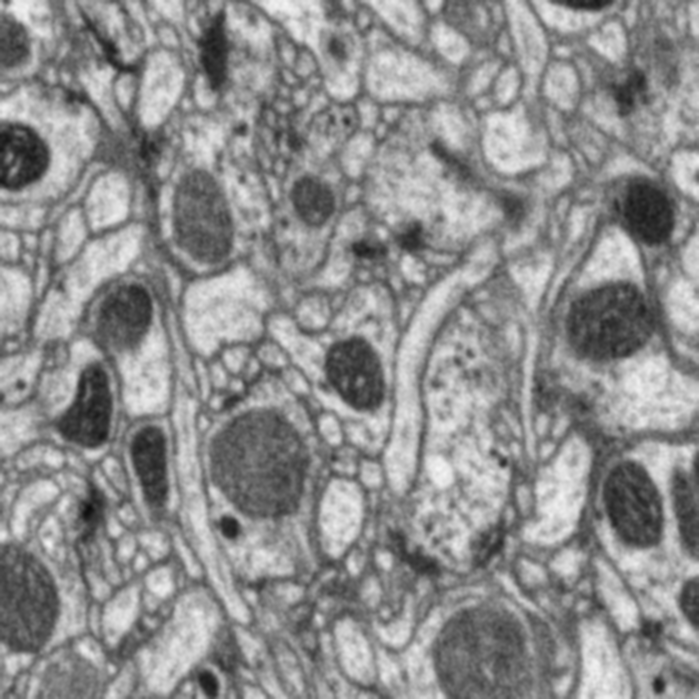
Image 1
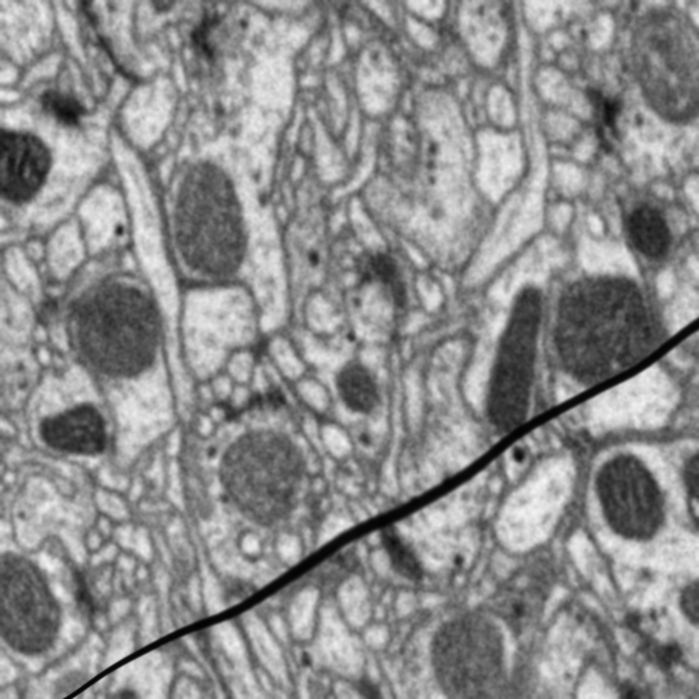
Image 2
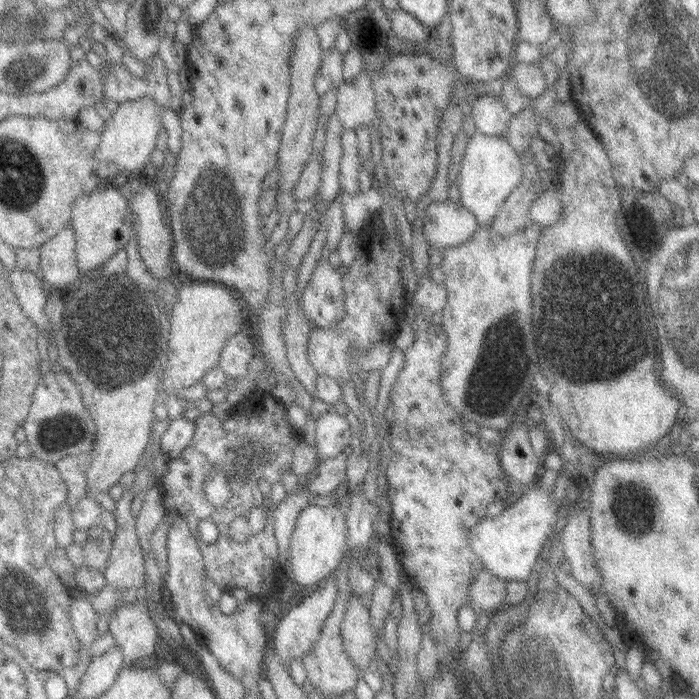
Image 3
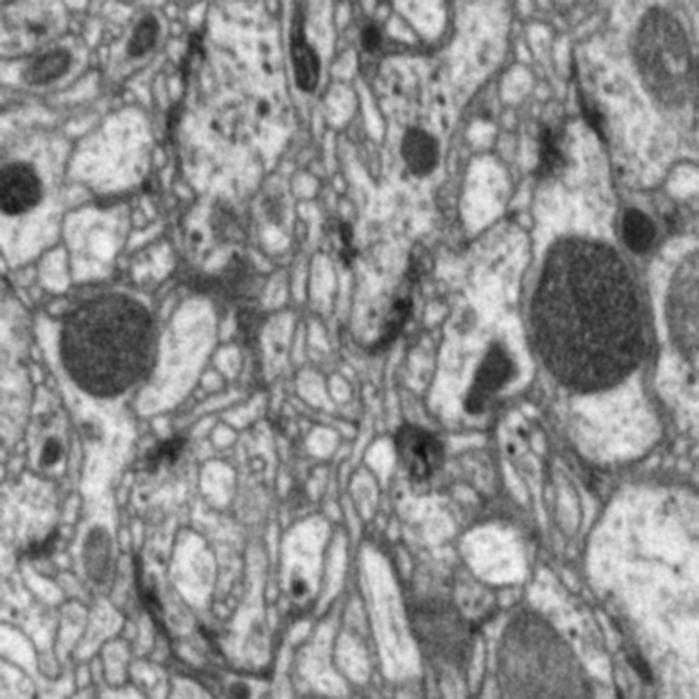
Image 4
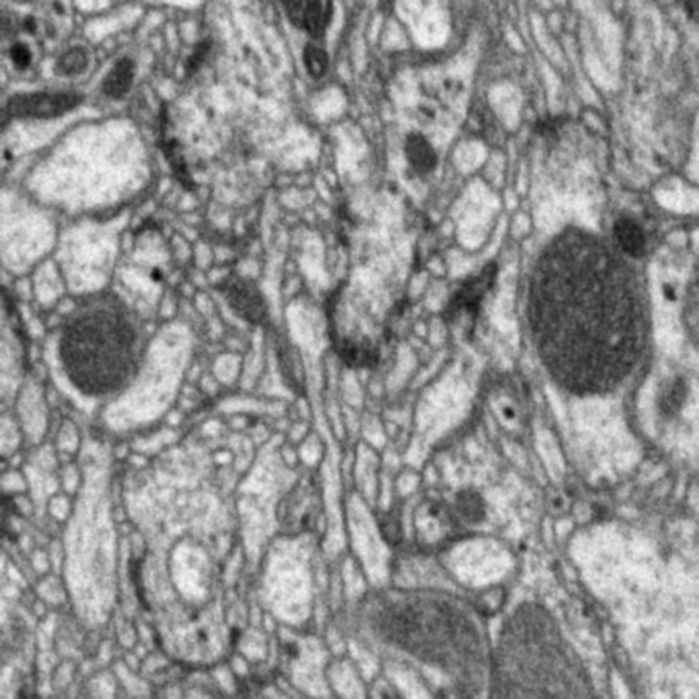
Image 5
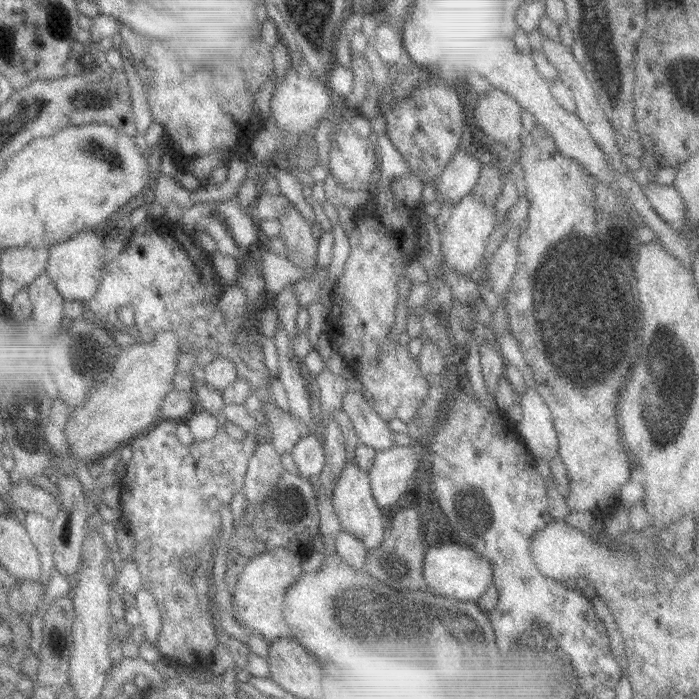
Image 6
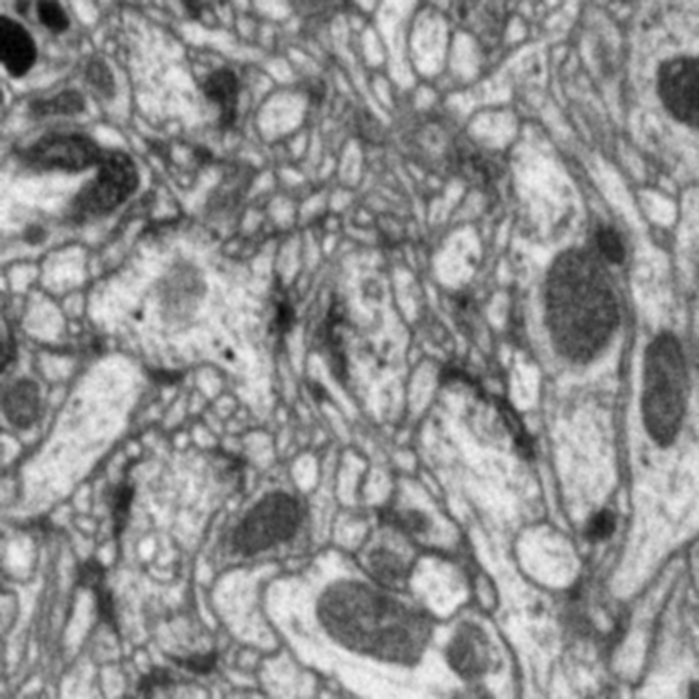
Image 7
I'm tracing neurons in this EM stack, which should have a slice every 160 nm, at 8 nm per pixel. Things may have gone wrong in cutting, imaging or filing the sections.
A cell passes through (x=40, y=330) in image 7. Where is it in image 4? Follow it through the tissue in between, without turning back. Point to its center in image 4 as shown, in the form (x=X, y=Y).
(x=53, y=276)

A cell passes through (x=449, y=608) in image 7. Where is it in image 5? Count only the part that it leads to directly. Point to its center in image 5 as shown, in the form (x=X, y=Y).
(x=477, y=563)

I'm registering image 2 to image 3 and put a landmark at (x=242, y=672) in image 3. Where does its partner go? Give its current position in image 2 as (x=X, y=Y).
(x=236, y=662)

